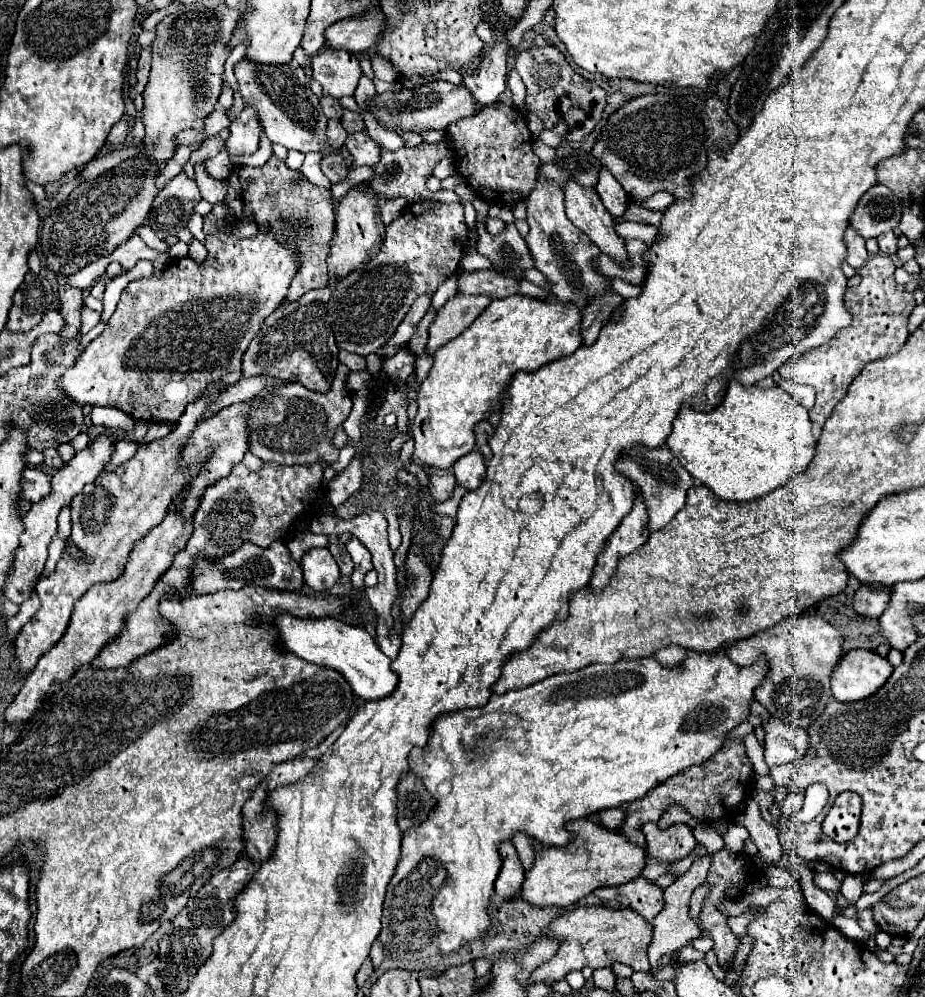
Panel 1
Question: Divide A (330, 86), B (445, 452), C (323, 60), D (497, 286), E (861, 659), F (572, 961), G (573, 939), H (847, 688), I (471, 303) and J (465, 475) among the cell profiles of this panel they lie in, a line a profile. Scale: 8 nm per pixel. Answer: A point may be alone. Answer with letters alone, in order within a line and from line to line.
A C
B
D
E H
F G
I
J

